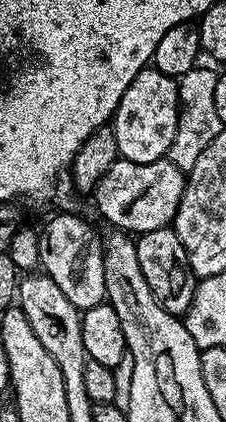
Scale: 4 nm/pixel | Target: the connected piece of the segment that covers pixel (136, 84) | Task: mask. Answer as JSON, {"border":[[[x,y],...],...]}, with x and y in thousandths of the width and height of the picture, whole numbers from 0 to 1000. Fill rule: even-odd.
{"border":[[[677,156],[624,161],[566,194],[549,232],[513,251],[496,301],[527,372],[566,384],[690,384],[739,367],[779,320],[788,270],[788,192],[774,182],[690,166]]]}

